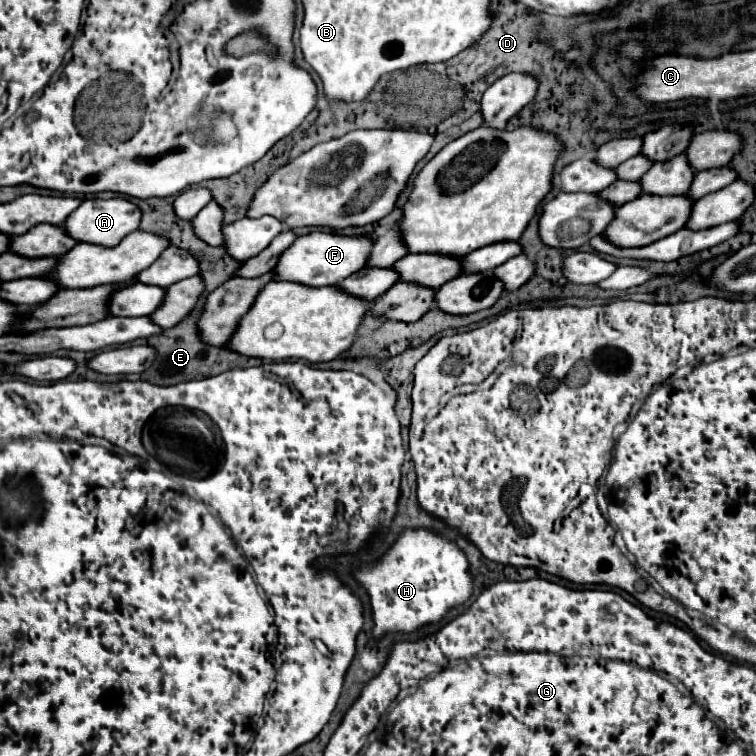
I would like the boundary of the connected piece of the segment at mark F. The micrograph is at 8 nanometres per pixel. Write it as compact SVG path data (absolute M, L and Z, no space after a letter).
M315 230L307 236L299 236L291 248L287 248L275 266L279 280L301 282L309 286L329 286L337 284L339 280L351 276L353 272L361 270L367 264L367 256L371 254L373 240L369 236L345 236L335 232L321 232Z

